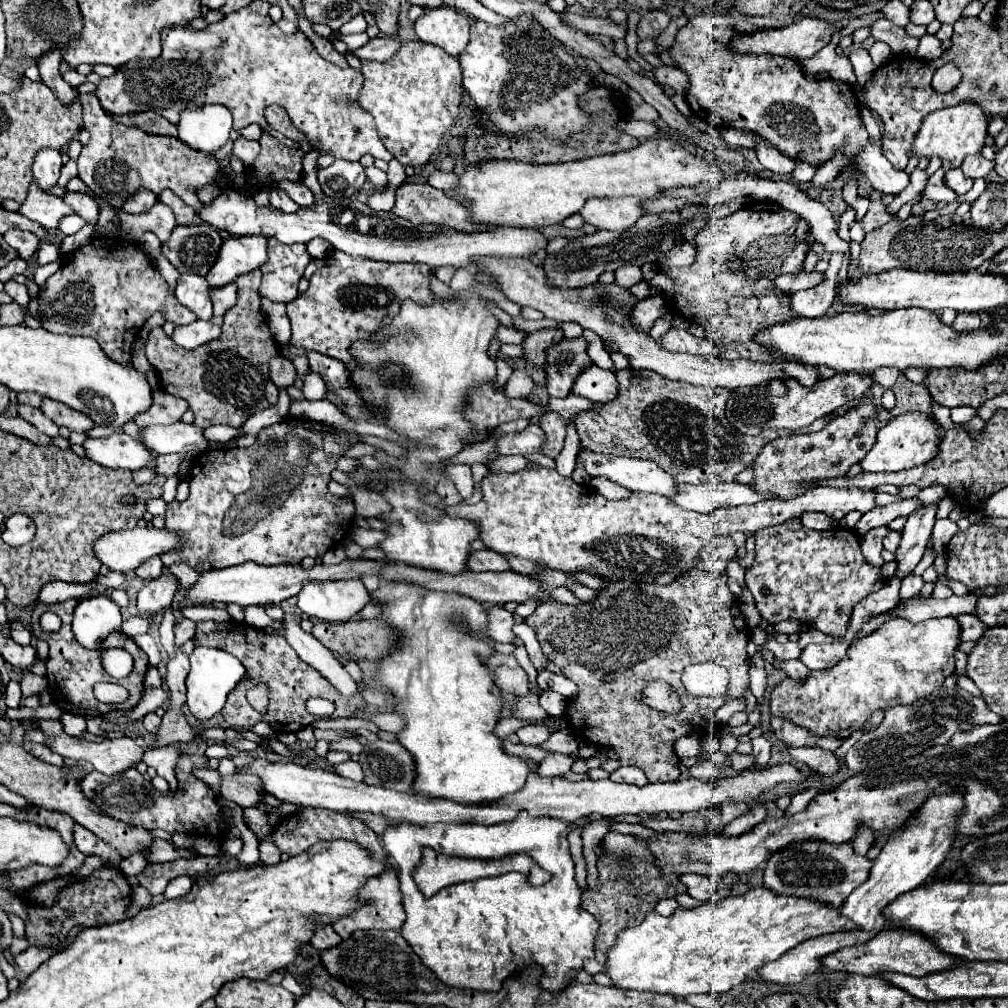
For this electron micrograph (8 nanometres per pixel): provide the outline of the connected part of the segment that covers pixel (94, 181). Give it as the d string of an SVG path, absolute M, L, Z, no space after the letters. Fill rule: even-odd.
M93 93L81 95L81 105L85 123L83 127L91 133L91 139L79 155L79 177L93 193L97 193L109 205L121 207L125 197L137 189L149 189L155 195L159 195L163 189L171 189L189 207L195 211L201 209L201 201L195 195L195 189L215 181L215 173L219 169L215 155L197 153L197 149L189 149L189 145L175 137L149 135L137 127L127 127L113 121L103 113L99 99Z

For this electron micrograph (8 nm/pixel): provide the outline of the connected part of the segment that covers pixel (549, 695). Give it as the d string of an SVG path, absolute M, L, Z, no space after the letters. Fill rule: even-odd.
M543 691L541 695L539 695L539 703L541 703L541 707L549 713L549 715L553 715L553 717L563 717L563 713L565 713L565 697L563 695L559 695L559 693L555 693L555 691Z

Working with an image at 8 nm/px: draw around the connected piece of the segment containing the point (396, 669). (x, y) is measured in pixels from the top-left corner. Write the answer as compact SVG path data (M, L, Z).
M383 581L371 597L385 605L381 617L399 633L401 639L399 649L379 663L377 681L383 691L387 689L393 693L395 711L407 721L407 729L397 737L417 763L417 781L413 793L445 797L457 803L479 803L497 801L505 793L515 793L521 789L533 767L519 757L507 755L501 749L503 741L493 735L493 729L501 719L499 711L503 707L503 699L499 695L499 687L491 679L489 669L481 661L495 649L483 641L477 641L469 633L469 629L479 629L483 635L487 635L487 615L483 605L457 593L425 591L417 585L397 581Z

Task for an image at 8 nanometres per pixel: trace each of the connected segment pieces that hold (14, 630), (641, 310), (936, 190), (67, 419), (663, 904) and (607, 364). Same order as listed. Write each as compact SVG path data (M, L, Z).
M11 621L9 623L9 635L19 645L29 645L31 643L31 631L21 621Z
M651 295L645 301L637 303L633 307L633 321L637 321L637 329L641 329L641 333L649 333L655 321L663 315L663 309L665 299L661 295Z
M935 173L935 175L931 175L929 181L927 181L925 199L931 199L931 201L935 201L935 203L941 203L941 201L953 203L953 201L957 199L957 195L943 185L943 173Z
M43 399L39 409L41 409L55 425L67 427L69 431L87 433L87 431L93 427L93 421L91 421L89 417L85 417L83 413L77 413L75 409L69 409L67 405L61 405L59 401L53 401L53 399Z
M666 898L659 901L655 907L655 911L663 916L669 916L678 908L680 906L674 898Z
M588 329L583 330L582 335L587 341L587 354L592 363L605 370L613 370L610 354L605 351L600 337Z

